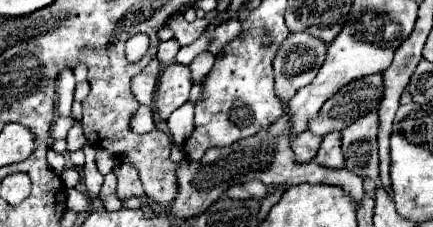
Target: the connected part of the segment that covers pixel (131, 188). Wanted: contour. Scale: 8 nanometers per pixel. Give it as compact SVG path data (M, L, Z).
M120 162L114 166L114 174L118 176L118 198L124 200L132 194L140 194L140 200L142 200L142 208L146 210L146 206L150 206L144 190L142 190L142 184L140 184L140 176L136 174L136 168L134 166L128 166L128 162Z

